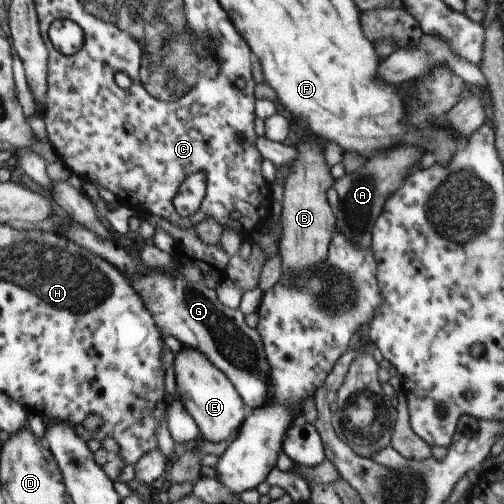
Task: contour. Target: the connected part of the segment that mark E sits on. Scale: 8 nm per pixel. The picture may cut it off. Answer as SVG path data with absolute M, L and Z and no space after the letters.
M181 345L174 358L171 372L175 375L177 392L185 410L199 425L201 438L209 442L230 442L240 426L248 419L249 406L233 381L209 357L199 349Z

